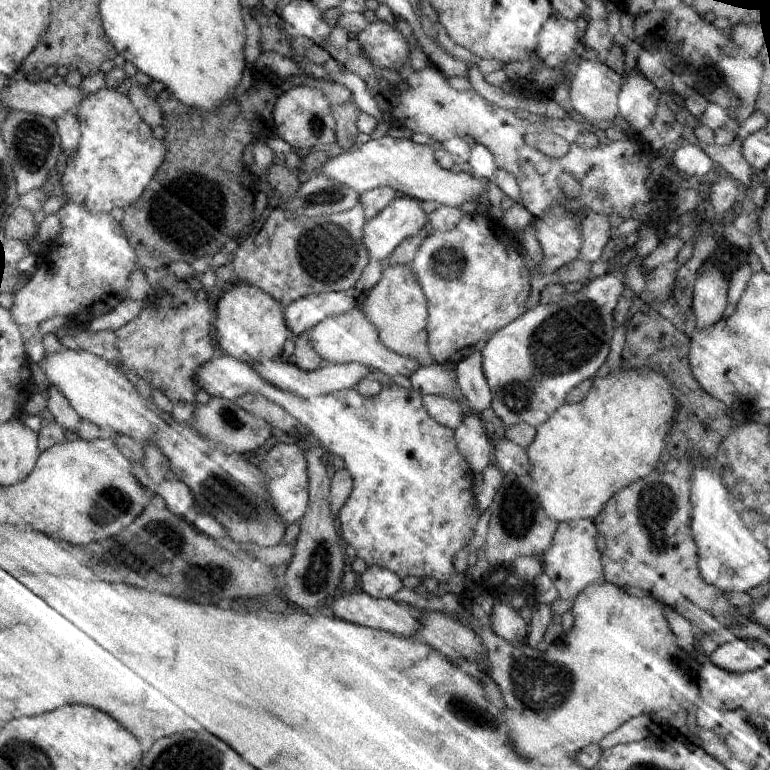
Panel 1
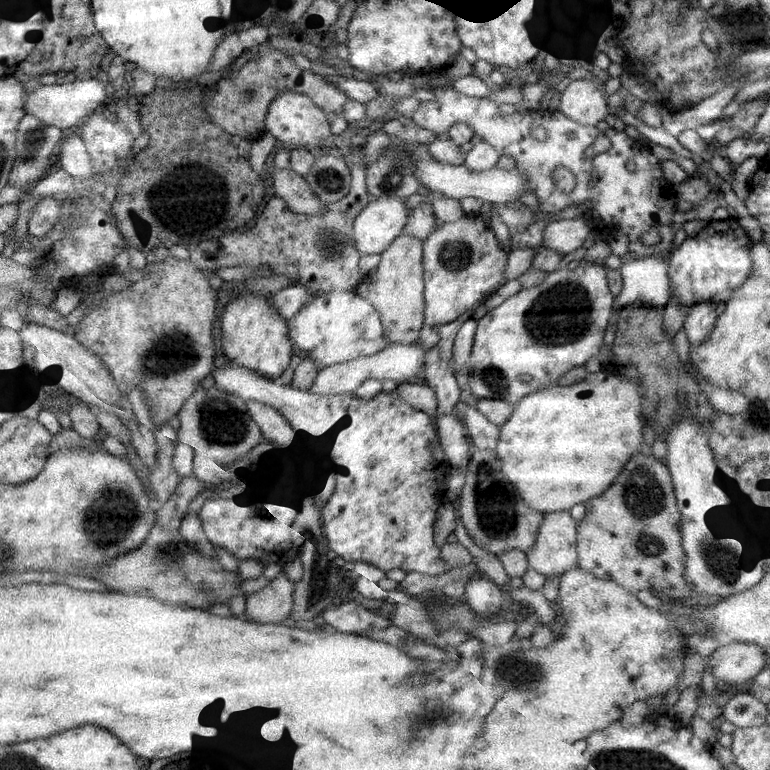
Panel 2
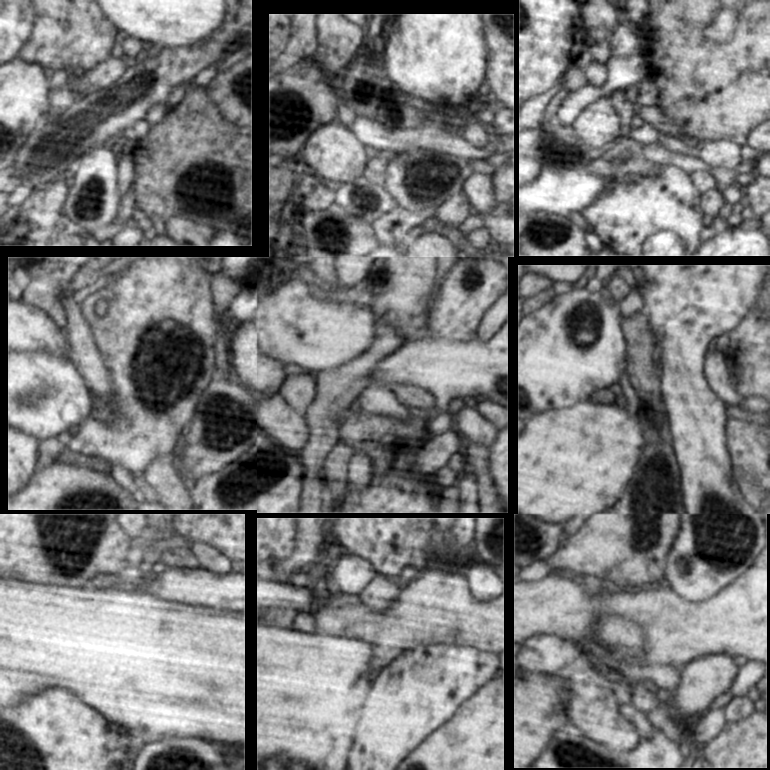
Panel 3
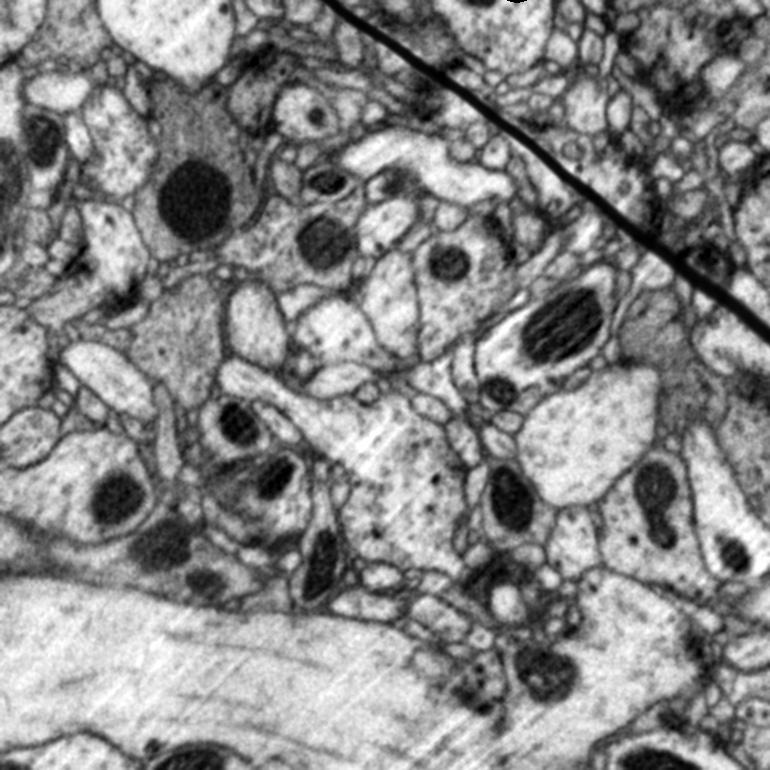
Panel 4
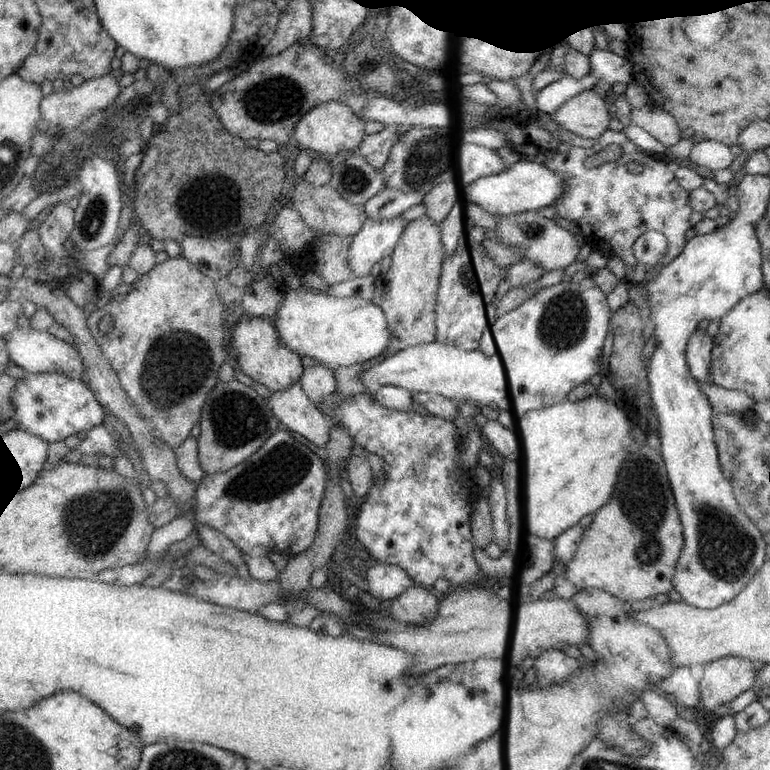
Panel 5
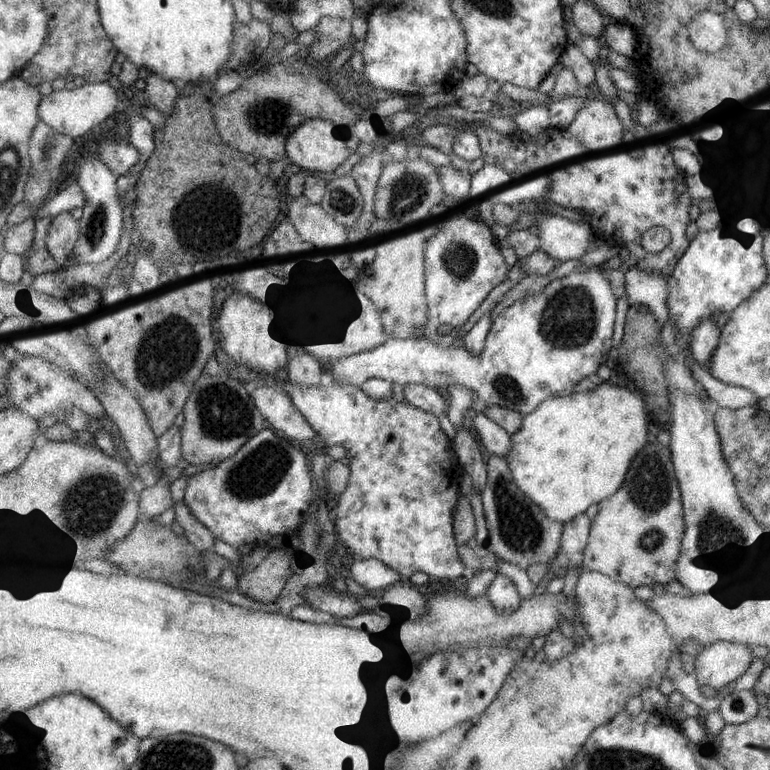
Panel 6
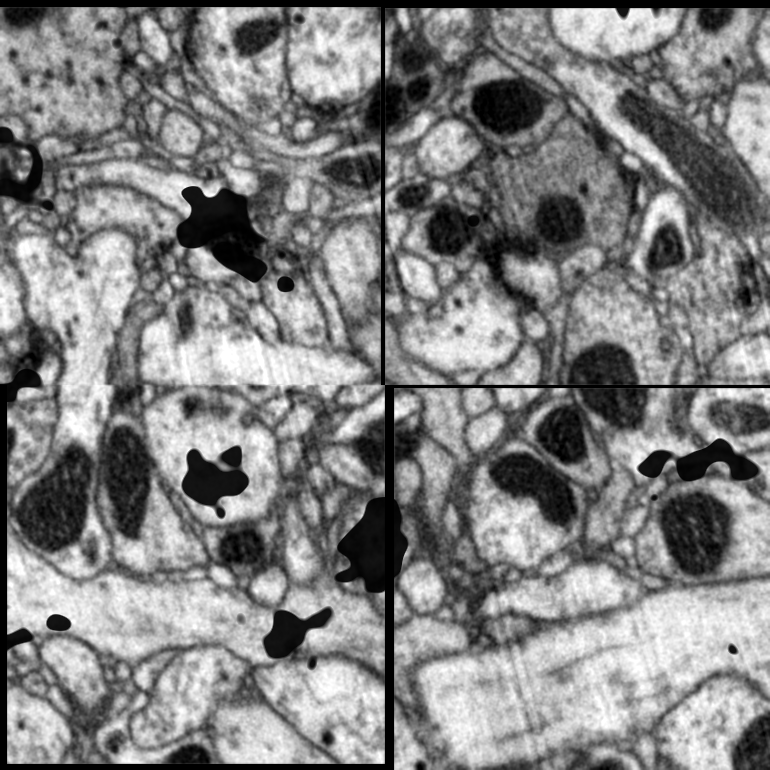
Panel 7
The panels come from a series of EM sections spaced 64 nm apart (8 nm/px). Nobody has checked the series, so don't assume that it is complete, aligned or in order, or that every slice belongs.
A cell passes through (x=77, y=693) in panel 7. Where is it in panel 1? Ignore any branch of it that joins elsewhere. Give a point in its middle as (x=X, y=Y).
(x=739, y=656)

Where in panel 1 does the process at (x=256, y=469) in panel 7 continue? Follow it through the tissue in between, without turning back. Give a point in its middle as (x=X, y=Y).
(x=586, y=452)

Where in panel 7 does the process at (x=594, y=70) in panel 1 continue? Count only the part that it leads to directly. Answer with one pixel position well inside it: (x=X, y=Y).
(x=181, y=136)

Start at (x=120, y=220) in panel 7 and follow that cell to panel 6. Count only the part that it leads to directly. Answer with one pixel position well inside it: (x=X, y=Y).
(x=619, y=198)

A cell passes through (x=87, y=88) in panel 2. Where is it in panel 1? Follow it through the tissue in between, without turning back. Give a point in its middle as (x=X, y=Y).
(x=42, y=98)

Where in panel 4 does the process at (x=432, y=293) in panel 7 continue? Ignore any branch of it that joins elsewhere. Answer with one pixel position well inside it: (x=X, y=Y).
(x=382, y=224)

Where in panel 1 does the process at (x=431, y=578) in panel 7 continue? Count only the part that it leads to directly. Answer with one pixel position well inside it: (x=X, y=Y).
(x=378, y=583)

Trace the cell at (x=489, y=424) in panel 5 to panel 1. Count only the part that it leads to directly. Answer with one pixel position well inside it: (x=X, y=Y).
(x=512, y=460)

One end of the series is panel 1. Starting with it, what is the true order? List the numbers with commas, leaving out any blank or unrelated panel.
1, 4, 2, 6, 5, 3, 7

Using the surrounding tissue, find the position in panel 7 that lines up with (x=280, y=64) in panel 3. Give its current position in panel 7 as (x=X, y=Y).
(x=504, y=53)

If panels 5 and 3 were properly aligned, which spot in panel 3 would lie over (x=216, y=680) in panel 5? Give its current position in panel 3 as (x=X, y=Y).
(x=206, y=674)

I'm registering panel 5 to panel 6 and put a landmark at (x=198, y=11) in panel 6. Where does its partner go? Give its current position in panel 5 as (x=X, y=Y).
(x=201, y=1)

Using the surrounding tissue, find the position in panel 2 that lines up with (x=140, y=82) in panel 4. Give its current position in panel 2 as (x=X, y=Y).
(x=134, y=91)

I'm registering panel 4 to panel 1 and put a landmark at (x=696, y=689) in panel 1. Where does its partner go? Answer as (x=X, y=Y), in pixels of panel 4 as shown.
(x=712, y=684)

